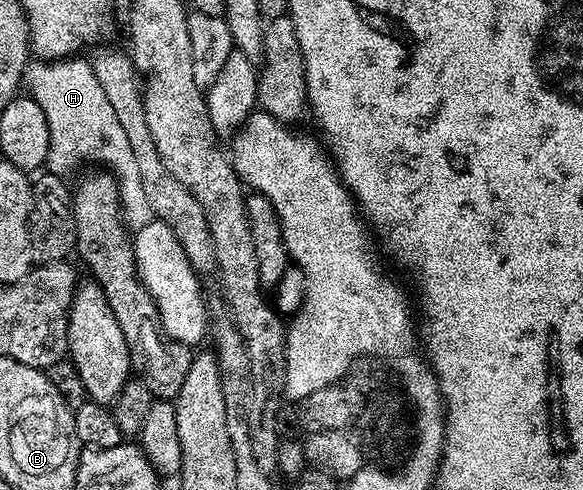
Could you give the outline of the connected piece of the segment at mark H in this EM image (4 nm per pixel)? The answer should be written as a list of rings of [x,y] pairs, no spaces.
[[[82,57],[38,61],[35,64],[34,72],[32,67],[28,75],[29,94],[36,101],[36,105],[44,109],[44,117],[48,121],[50,148],[46,163],[49,170],[55,175],[65,176],[66,171],[72,170],[77,163],[86,162],[109,169],[118,183],[122,218],[127,228],[137,229],[148,225],[154,214],[148,205],[144,184],[140,181],[136,156],[132,153],[128,133],[124,133],[108,97],[104,97],[104,89],[100,89],[100,81],[96,81],[93,66],[87,60],[85,63]]]

